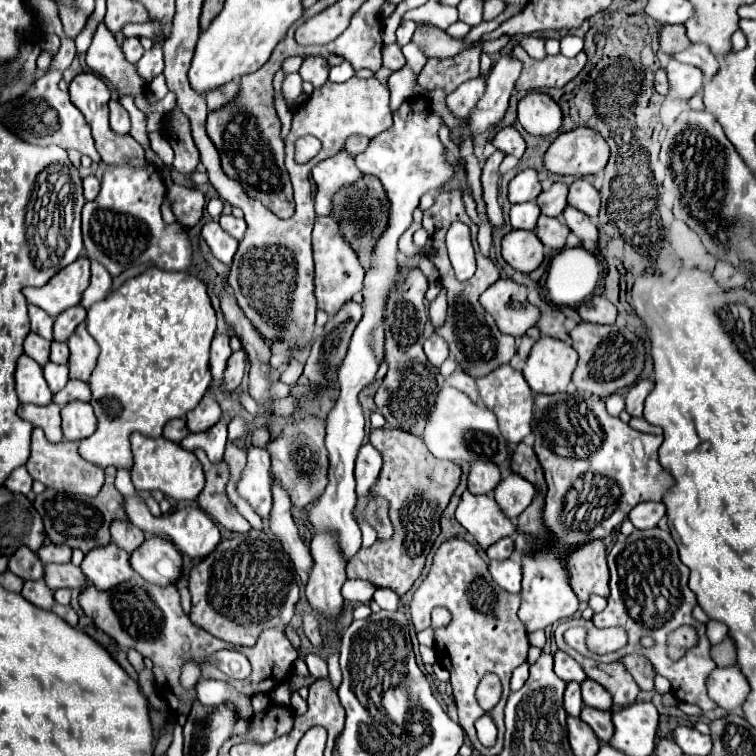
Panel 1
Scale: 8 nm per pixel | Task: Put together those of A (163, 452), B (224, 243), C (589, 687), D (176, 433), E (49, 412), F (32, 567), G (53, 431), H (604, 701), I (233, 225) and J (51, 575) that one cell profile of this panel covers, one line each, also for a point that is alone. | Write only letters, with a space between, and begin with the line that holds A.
A
B
C H
D
E G
F
I
J

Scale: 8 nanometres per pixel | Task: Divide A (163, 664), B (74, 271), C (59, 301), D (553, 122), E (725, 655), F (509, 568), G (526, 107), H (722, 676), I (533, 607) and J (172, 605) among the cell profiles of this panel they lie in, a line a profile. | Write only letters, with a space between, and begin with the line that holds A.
A J
B C
D G
E
F
H
I

